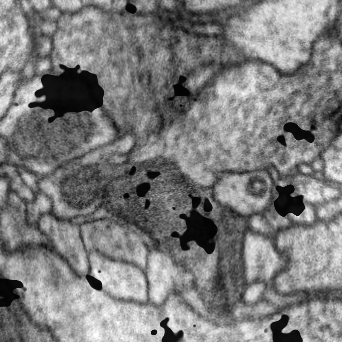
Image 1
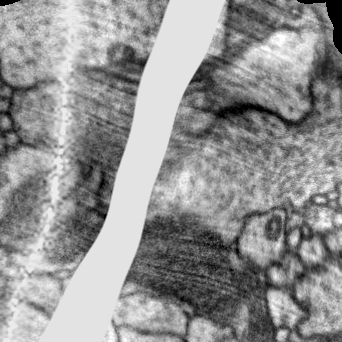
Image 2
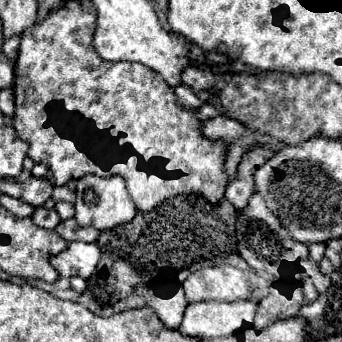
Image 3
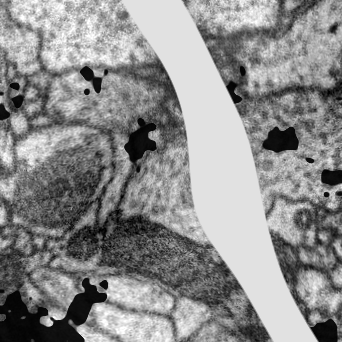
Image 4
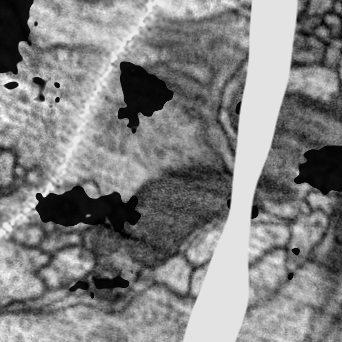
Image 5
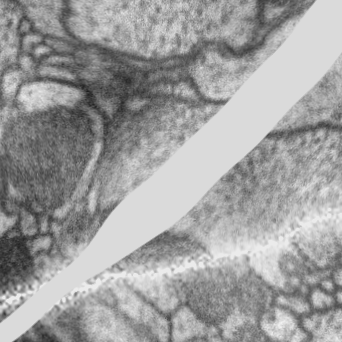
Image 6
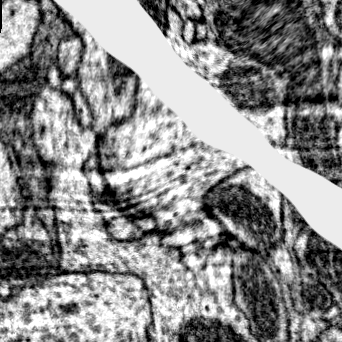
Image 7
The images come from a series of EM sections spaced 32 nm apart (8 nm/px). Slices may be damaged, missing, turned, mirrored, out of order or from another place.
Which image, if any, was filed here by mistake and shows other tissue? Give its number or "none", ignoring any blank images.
7

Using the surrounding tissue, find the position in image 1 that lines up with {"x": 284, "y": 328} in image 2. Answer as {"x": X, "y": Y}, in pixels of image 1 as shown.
{"x": 257, "y": 282}

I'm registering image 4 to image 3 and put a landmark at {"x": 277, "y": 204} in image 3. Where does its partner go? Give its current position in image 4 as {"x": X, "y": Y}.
{"x": 79, "y": 206}

